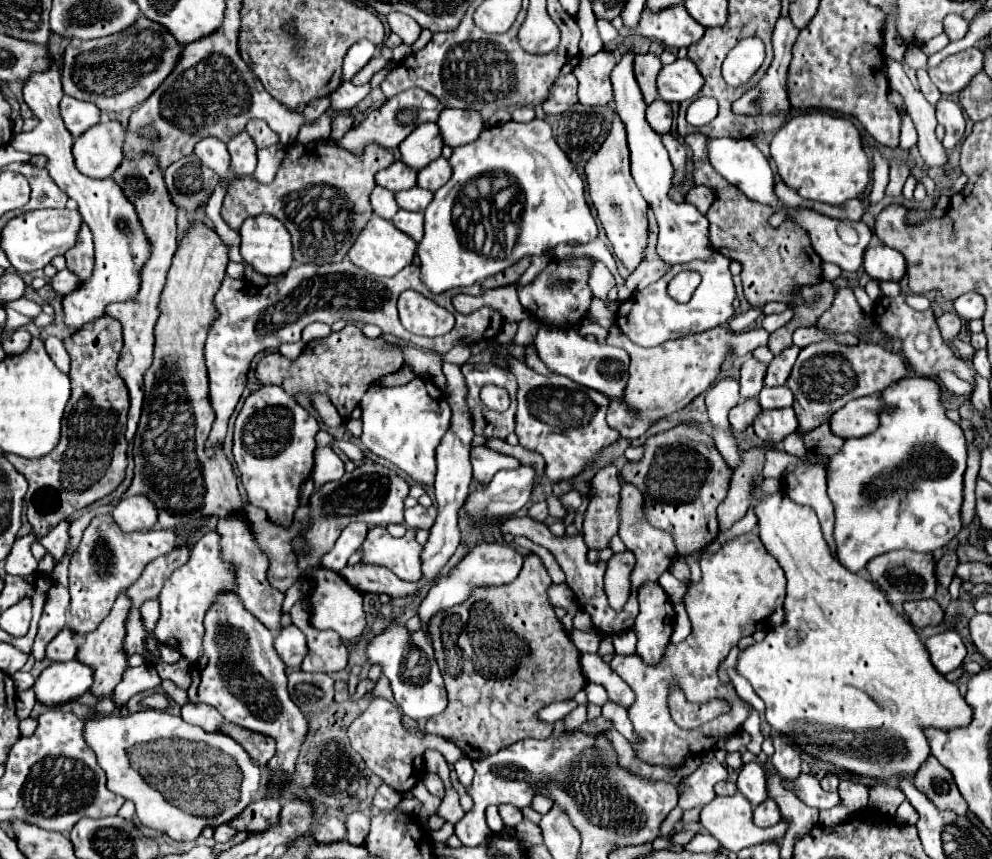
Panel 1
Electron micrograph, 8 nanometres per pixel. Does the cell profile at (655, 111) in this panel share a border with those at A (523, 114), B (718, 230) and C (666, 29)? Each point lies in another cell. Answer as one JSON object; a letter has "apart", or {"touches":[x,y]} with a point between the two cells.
{"A":"apart","B":"apart","C":"apart"}

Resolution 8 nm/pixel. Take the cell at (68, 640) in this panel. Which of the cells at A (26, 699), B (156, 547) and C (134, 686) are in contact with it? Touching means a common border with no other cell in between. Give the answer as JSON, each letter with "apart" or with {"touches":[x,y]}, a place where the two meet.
{"A":"apart","B":{"touches":[72,632]},"C":"apart"}

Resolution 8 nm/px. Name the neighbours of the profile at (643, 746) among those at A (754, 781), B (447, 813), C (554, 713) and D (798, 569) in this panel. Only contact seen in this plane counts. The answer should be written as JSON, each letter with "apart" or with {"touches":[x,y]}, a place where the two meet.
{"A":"apart","B":"apart","C":"apart","D":{"touches":[776,561]}}

